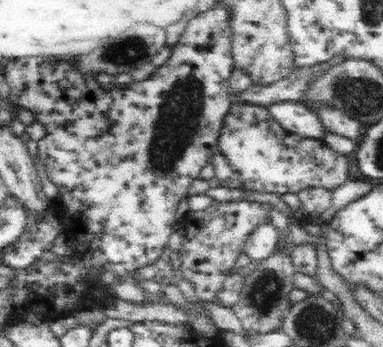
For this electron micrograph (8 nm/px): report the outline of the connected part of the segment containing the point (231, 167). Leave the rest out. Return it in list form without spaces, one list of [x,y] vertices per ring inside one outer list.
[[[232,104],[224,115],[218,137],[216,153],[211,157],[209,178],[231,194],[240,192],[251,197],[269,197],[290,203],[298,191],[308,187],[331,190],[354,176],[349,156],[338,150],[331,139],[309,138],[284,128],[268,111],[266,106],[255,104]]]

